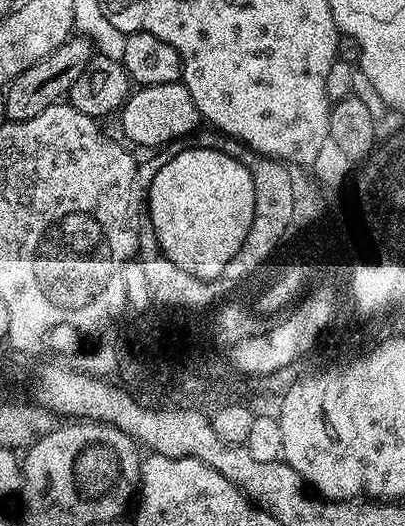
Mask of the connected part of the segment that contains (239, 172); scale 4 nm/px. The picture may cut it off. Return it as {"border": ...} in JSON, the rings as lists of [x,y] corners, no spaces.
{"border":[[[192,145],[186,151],[177,153],[167,165],[161,166],[161,171],[153,178],[149,186],[149,192],[151,192],[151,215],[149,215],[149,221],[155,230],[155,236],[159,242],[159,250],[169,257],[169,261],[173,261],[173,265],[177,265],[182,271],[193,276],[193,278],[218,280],[218,275],[222,276],[226,272],[227,266],[233,261],[238,249],[241,248],[242,242],[245,241],[245,235],[249,232],[249,227],[253,224],[253,219],[255,218],[253,177],[249,173],[249,169],[245,169],[245,165],[241,165],[241,161],[233,161],[233,157],[229,157],[220,151],[214,151],[212,147]]]}

